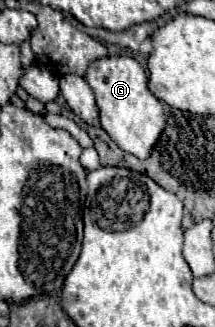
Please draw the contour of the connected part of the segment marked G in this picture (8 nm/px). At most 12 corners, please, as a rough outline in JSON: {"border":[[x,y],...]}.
{"border":[[94,60],[84,78],[100,126],[146,158],[166,124],[146,70]]}

